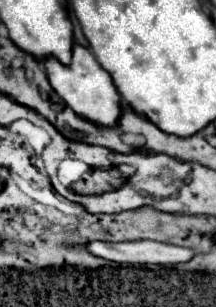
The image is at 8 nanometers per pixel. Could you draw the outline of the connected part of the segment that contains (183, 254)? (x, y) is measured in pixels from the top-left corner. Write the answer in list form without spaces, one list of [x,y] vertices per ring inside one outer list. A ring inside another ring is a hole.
[[[154,240],[140,242],[90,242],[88,250],[100,258],[120,264],[178,264],[194,256],[194,250]]]

